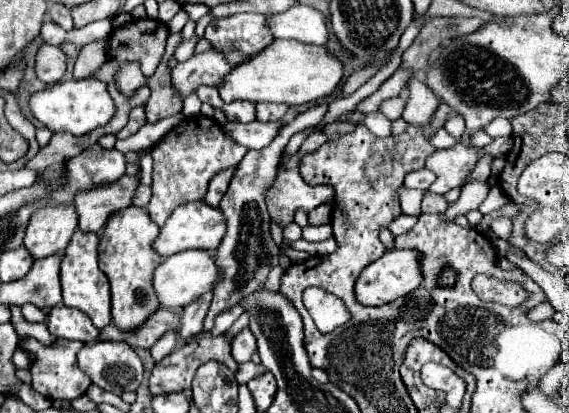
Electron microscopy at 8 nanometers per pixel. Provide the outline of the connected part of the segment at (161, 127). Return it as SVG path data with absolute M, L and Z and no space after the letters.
M179 113L154 124L146 123L135 135L123 140L118 139L115 143L115 148L124 154L129 151L137 152L144 148L150 148L184 120L184 115Z

